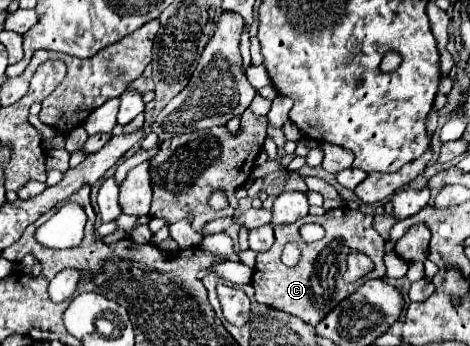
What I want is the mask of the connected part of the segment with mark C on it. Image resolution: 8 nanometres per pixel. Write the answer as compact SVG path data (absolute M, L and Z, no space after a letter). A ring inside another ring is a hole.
M337 208L329 210L323 216L311 216L307 214L305 218L299 218L297 222L291 224L279 224L275 226L275 244L271 250L257 252L257 264L255 264L255 274L253 274L253 288L255 288L255 300L259 304L269 304L277 310L285 310L309 326L315 326L337 302L345 300L357 286L361 286L363 280L357 282L345 282L345 266L347 266L347 256L351 252L361 252L367 254L373 260L373 278L383 278L385 276L385 266L383 266L383 256L385 256L385 240L379 236L379 232L373 228L373 216L371 214L361 214L351 208ZM305 222L319 222L325 228L325 238L313 244L305 244L299 236L299 226ZM287 242L293 242L301 250L299 264L289 268L281 262L281 252Z

